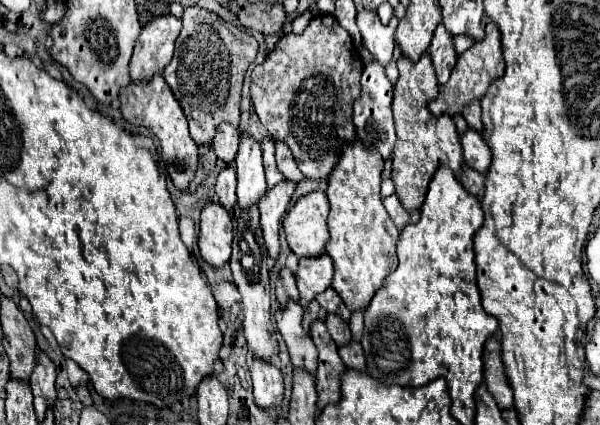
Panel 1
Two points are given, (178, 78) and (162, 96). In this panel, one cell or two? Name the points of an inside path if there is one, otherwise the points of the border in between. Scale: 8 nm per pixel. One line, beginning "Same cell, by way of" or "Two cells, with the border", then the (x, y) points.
Two cells, with the border (162, 73), (187, 117), (189, 132), (200, 150)

